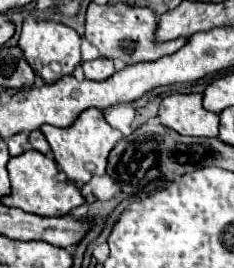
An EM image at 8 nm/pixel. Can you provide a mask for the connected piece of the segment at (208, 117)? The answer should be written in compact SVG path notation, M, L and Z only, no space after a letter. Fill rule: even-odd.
M170 94L158 108L160 124L184 136L214 138L218 134L218 114L202 108L202 94Z

